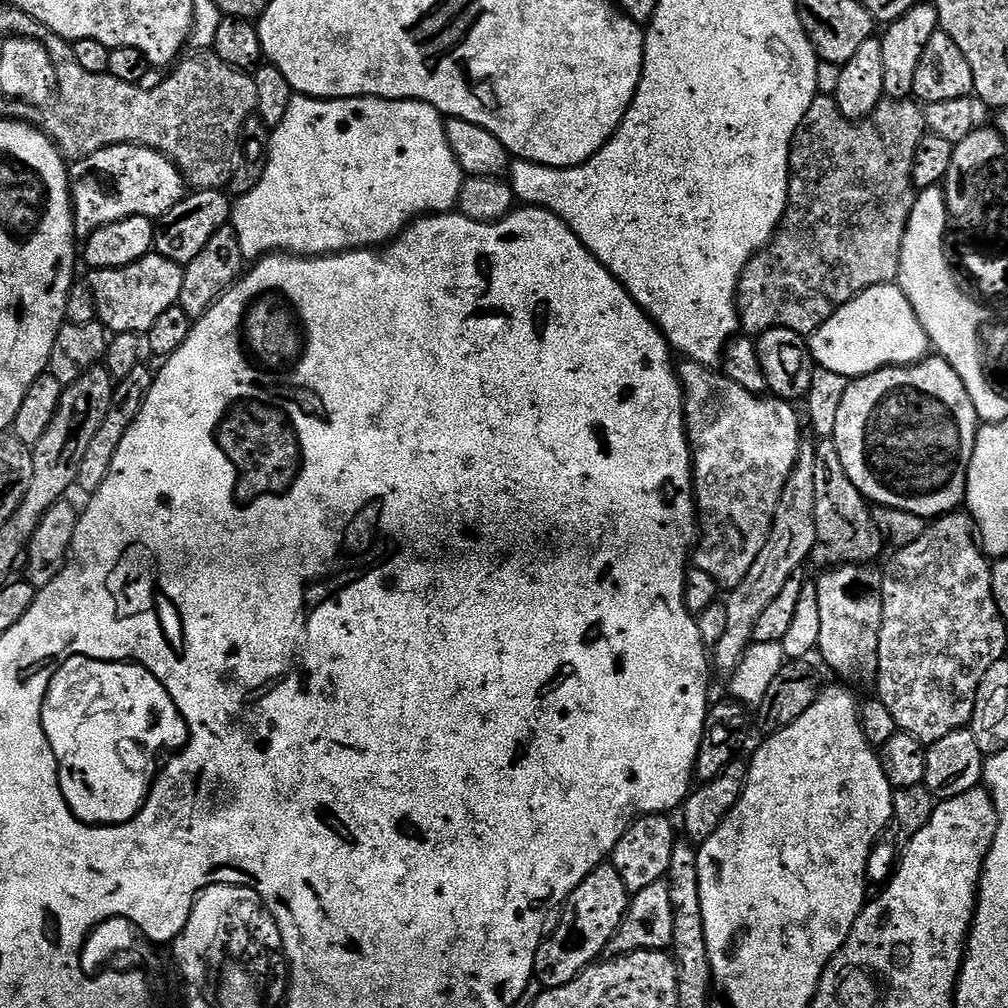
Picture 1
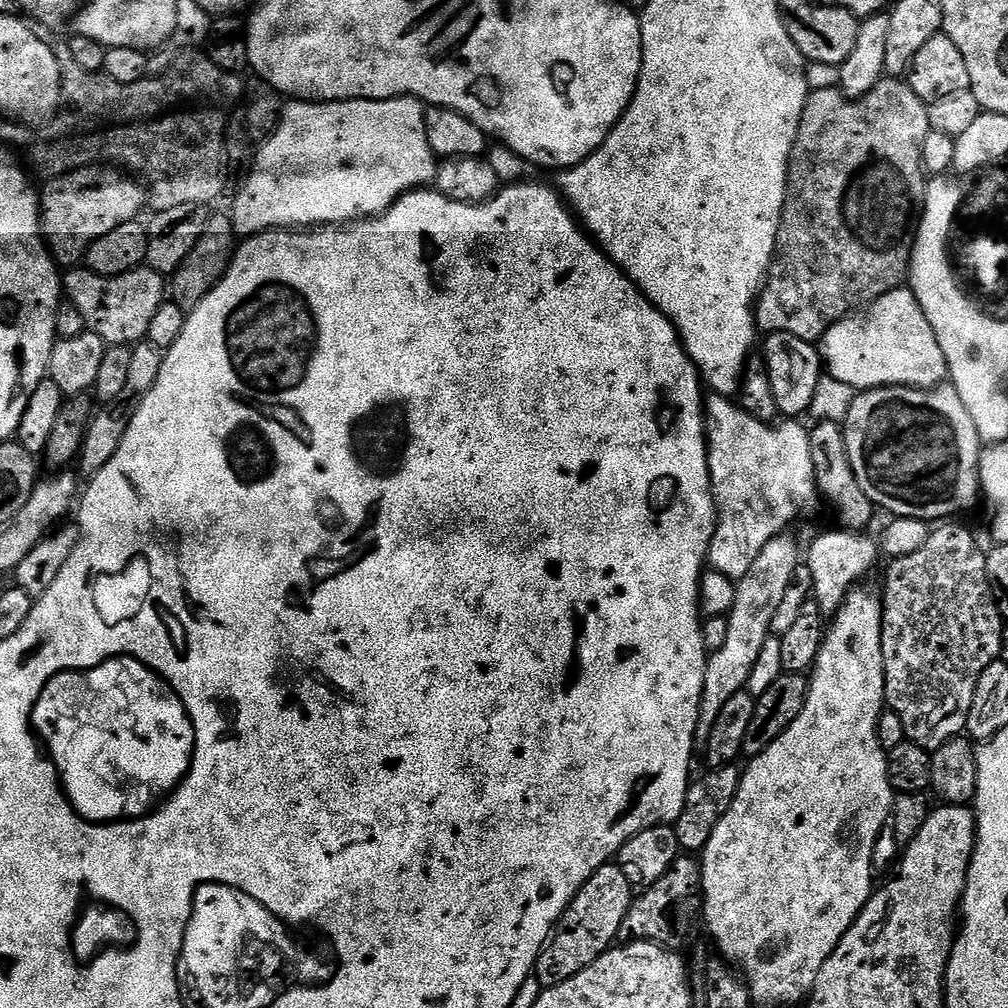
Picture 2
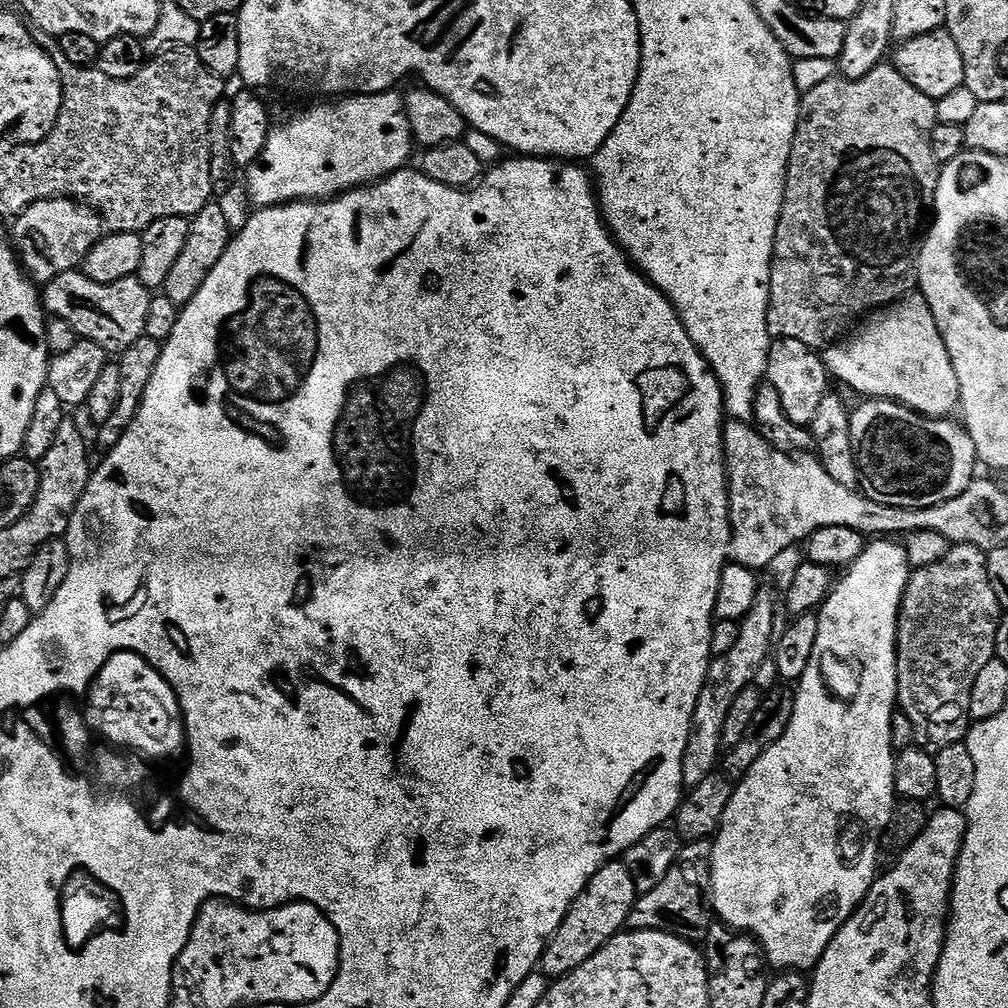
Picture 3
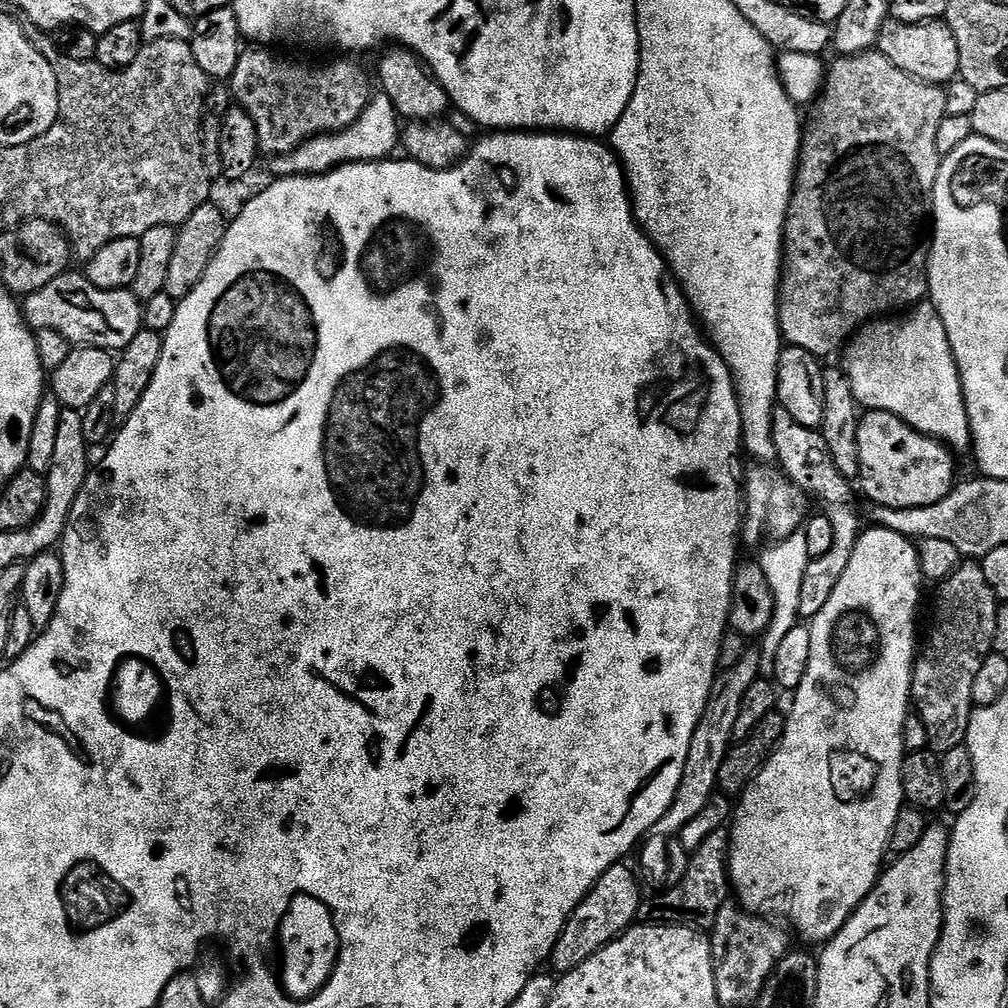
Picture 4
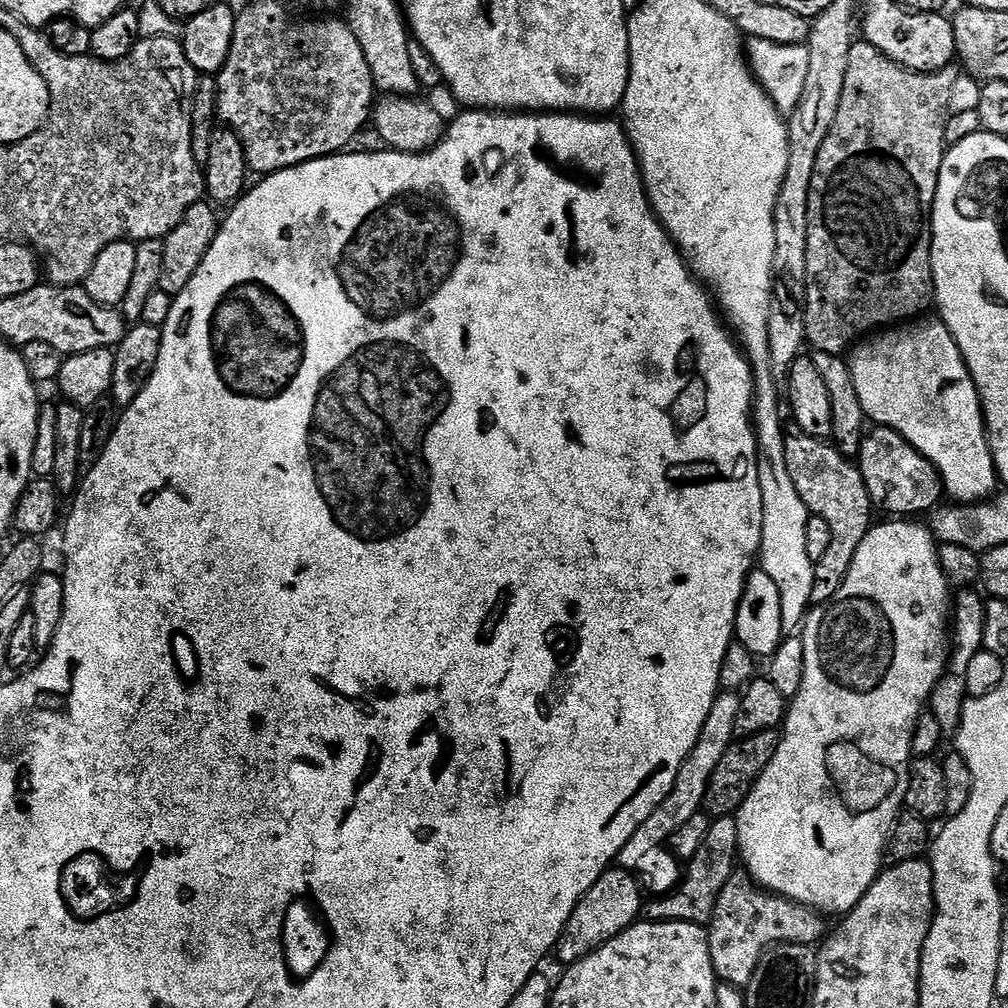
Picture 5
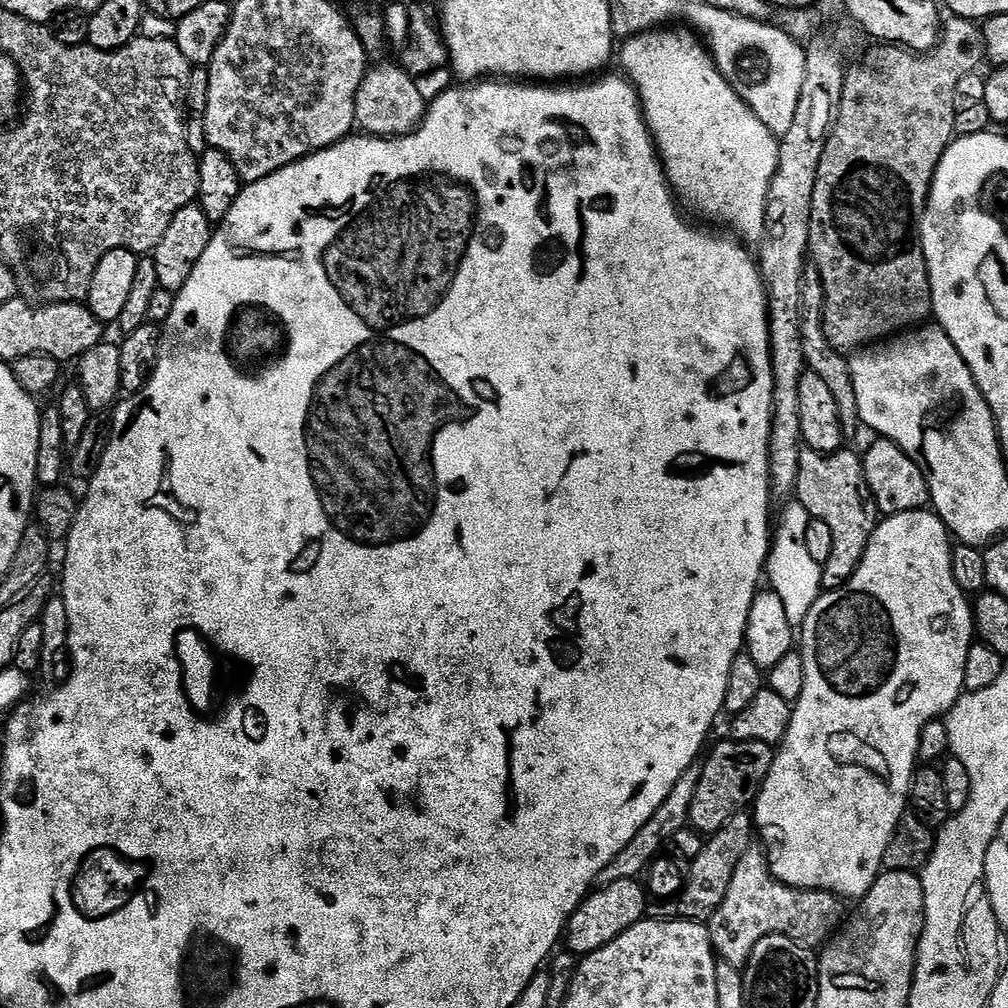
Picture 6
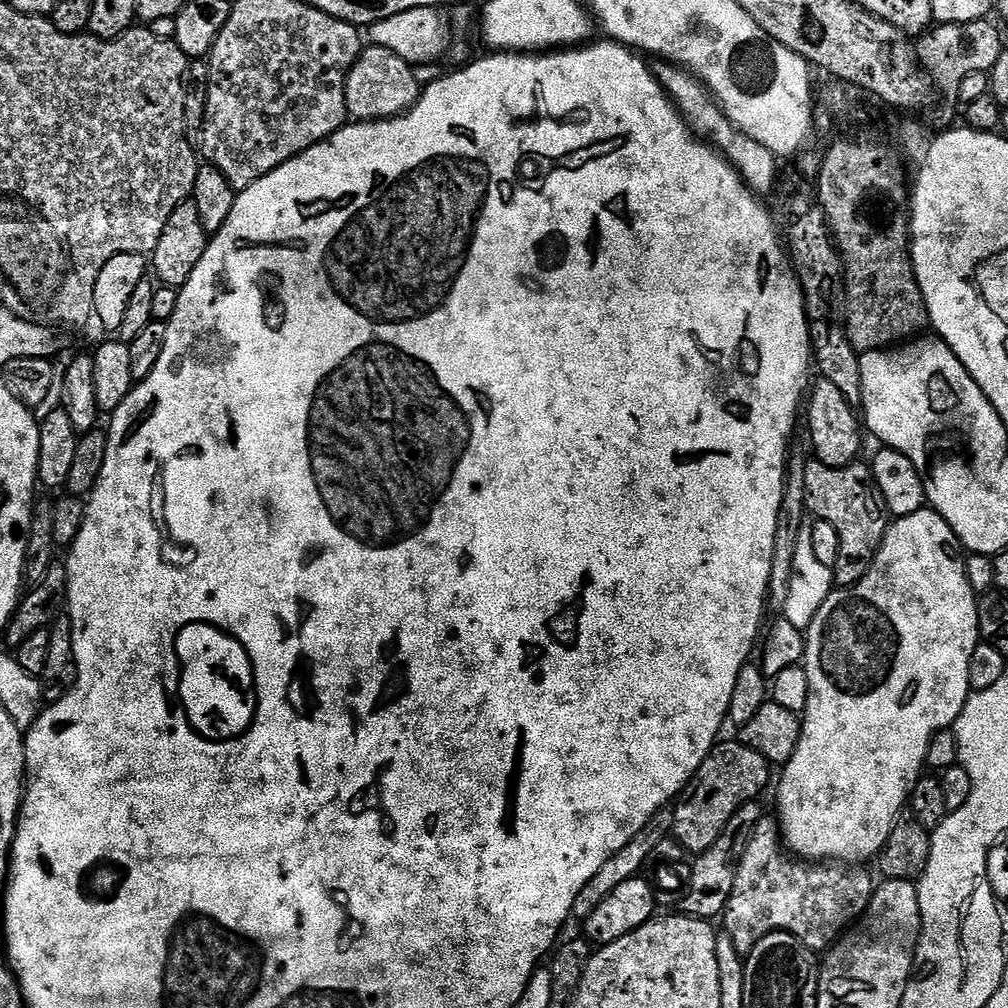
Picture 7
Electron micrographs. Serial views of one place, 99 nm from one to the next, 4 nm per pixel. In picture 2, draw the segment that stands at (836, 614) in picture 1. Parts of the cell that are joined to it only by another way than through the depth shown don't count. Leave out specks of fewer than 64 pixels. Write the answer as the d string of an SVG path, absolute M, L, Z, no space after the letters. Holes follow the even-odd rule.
M835 530L836 532L824 532L809 548L806 548L806 563L810 574L814 574L814 586L812 587L812 599L818 602L818 606L825 614L835 614L844 605L844 600L849 592L857 587L859 580L864 580L872 572L872 567L882 560L880 545L860 530Z

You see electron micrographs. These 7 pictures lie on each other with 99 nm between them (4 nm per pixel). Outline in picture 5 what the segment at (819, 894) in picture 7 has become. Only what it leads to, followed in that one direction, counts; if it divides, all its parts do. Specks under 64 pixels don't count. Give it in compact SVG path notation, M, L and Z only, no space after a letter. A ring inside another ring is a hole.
M746 870L732 872L726 890L722 890L722 898L718 898L718 906L714 906L712 921L706 925L717 981L747 989L758 962L769 948L776 944L819 945L826 936L824 920L816 909L795 904L761 888Z

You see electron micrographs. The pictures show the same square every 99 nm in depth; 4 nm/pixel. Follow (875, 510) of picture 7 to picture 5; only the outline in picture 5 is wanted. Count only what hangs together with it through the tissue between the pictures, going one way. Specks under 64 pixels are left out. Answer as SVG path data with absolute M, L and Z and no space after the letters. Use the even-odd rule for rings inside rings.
M799 430L789 431L784 441L786 466L790 470L790 478L794 478L794 490L798 490L798 498L806 502L811 515L826 518L826 523L830 525L830 546L826 549L826 554L815 561L814 590L810 590L813 605L825 604L834 598L834 594L838 594L842 582L846 582L854 554L858 554L862 538L866 538L874 526L874 505L859 467L831 443L816 440Z

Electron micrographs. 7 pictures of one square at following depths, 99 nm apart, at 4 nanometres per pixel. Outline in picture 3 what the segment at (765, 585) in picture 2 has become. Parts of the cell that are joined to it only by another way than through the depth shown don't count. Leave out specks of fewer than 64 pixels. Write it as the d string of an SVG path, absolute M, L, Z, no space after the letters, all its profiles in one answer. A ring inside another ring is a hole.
M767 586L756 593L754 606L750 606L750 614L739 621L740 633L738 642L726 654L715 657L708 667L708 677L702 686L702 694L698 698L698 706L692 719L692 733L686 742L686 754L682 762L685 789L698 786L702 778L713 775L722 760L722 726L726 726L726 714L730 714L730 706L734 698L742 694L742 690L755 685L755 675L774 652L774 641L778 636L776 628L776 596Z

